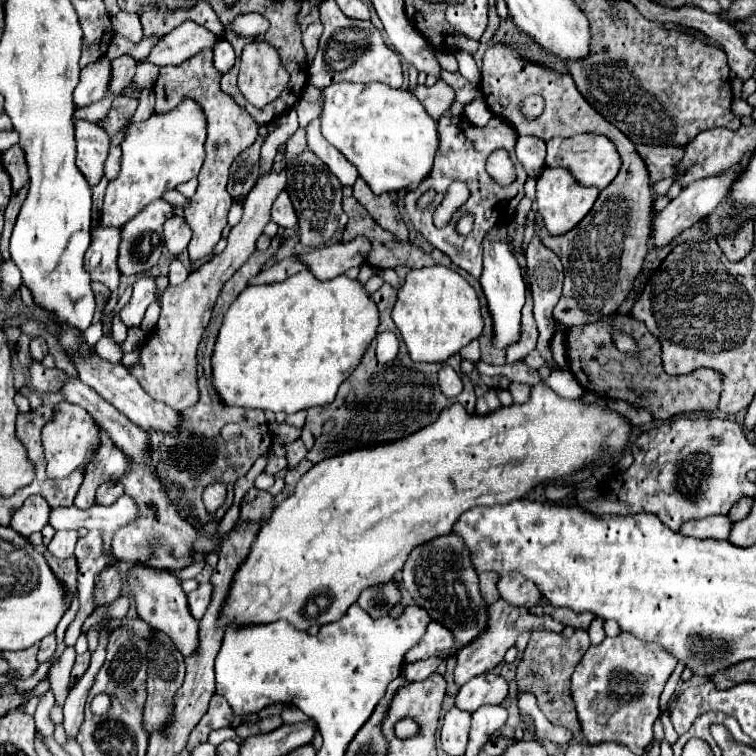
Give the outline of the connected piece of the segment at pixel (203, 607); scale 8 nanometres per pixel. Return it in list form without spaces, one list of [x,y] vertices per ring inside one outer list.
[[[203,583],[199,585],[197,591],[189,593],[187,599],[189,599],[189,611],[193,613],[193,617],[201,619],[211,603],[211,593],[213,593],[213,585],[211,583]]]

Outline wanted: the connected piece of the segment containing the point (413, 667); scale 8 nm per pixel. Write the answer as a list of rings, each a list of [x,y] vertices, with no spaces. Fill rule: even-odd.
[[[437,657],[415,661],[415,663],[403,665],[401,675],[407,681],[423,681],[423,679],[427,679],[437,669],[439,663],[441,663],[441,659],[437,659]]]

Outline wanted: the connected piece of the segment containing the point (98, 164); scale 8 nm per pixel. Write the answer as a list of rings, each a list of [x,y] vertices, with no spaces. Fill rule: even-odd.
[[[79,119],[75,123],[75,137],[77,137],[77,167],[93,187],[103,177],[103,163],[109,153],[109,137],[103,127],[87,119]]]

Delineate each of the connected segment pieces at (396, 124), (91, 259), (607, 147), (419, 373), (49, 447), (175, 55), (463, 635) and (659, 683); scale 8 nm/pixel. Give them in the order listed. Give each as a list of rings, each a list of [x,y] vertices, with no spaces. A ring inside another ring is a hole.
[[[337,83],[323,89],[325,105],[321,113],[321,131],[329,141],[353,163],[359,175],[369,183],[371,191],[381,195],[387,191],[399,191],[403,187],[421,183],[435,161],[439,151],[439,131],[437,121],[425,111],[425,107],[407,91],[393,89],[383,83]]]
[[[97,227],[91,235],[91,245],[85,253],[85,271],[93,281],[107,285],[113,293],[117,291],[119,271],[119,245],[121,245],[121,229],[105,229]]]
[[[581,133],[573,137],[553,137],[547,141],[547,159],[545,165],[549,167],[567,167],[571,169],[573,177],[585,185],[597,185],[599,189],[605,189],[619,173],[621,169],[621,157],[613,145],[613,141],[599,133]]]
[[[398,333],[398,337],[399,337],[399,338],[400,338],[400,346],[399,346],[399,357],[397,357],[397,359],[395,359],[395,361],[393,361],[393,363],[389,363],[389,365],[381,365],[381,363],[379,363],[379,361],[377,361],[377,359],[375,359],[375,350],[376,350],[376,339],[374,339],[374,340],[373,340],[373,343],[371,343],[371,345],[369,345],[369,349],[367,349],[367,351],[365,351],[365,357],[363,357],[363,359],[361,359],[361,363],[359,363],[359,367],[357,367],[357,369],[355,369],[355,371],[353,371],[353,373],[351,373],[351,377],[349,377],[349,379],[347,379],[347,381],[345,381],[345,383],[343,383],[343,385],[341,385],[341,387],[339,387],[339,393],[337,393],[337,399],[335,399],[335,401],[333,401],[333,405],[325,405],[325,407],[317,407],[317,409],[309,409],[309,411],[307,411],[307,421],[305,421],[305,429],[309,429],[309,431],[311,431],[311,433],[313,433],[313,435],[315,435],[315,447],[313,447],[313,449],[311,449],[311,451],[309,451],[309,453],[307,453],[307,457],[305,457],[305,461],[301,461],[301,465],[297,465],[297,469],[291,469],[291,471],[287,471],[287,477],[285,477],[285,481],[287,481],[287,487],[285,487],[285,493],[281,493],[281,495],[279,495],[279,497],[275,497],[275,505],[277,505],[277,503],[279,503],[279,501],[281,501],[281,499],[285,499],[285,497],[287,497],[287,495],[291,495],[291,493],[293,493],[293,489],[295,489],[295,485],[297,485],[297,481],[299,481],[299,479],[301,479],[301,475],[305,475],[305,473],[307,473],[307,471],[309,471],[309,469],[311,469],[311,467],[313,467],[313,465],[315,465],[315,463],[319,463],[319,461],[323,461],[323,459],[327,459],[327,457],[333,457],[333,455],[337,455],[337,453],[343,453],[343,451],[347,451],[347,449],[353,449],[353,447],[357,447],[357,445],[369,445],[369,443],[377,443],[377,441],[391,441],[391,439],[397,439],[397,437],[405,437],[405,433],[413,433],[413,429],[419,429],[419,427],[421,427],[421,425],[429,425],[429,421],[433,421],[433,417],[437,417],[437,413],[439,413],[439,411],[441,411],[441,409],[445,409],[445,405],[453,405],[453,403],[461,403],[461,405],[463,405],[463,407],[465,407],[465,409],[467,409],[467,411],[469,411],[469,413],[473,413],[473,411],[475,411],[475,389],[473,389],[473,383],[471,383],[471,379],[469,379],[469,377],[467,377],[467,375],[463,375],[463,373],[461,373],[461,379],[463,379],[463,383],[465,383],[465,387],[463,387],[463,393],[461,393],[461,395],[459,395],[459,397],[453,397],[453,399],[447,399],[447,397],[445,397],[445,395],[443,395],[443,393],[441,393],[441,391],[439,391],[439,387],[437,387],[437,379],[435,379],[435,373],[437,373],[437,371],[439,371],[439,369],[441,369],[441,367],[443,367],[443,365],[441,365],[441,363],[413,363],[413,361],[411,361],[411,359],[409,359],[409,355],[407,355],[407,348],[406,348],[406,345],[405,345],[405,343],[404,343],[404,342],[403,342],[403,340],[402,340],[402,339],[401,339],[401,337],[400,337],[400,334],[399,334],[399,333]],[[351,387],[353,387],[353,389],[357,389],[357,397],[359,397],[359,405],[357,405],[357,407],[355,407],[355,409],[351,409],[351,411],[347,411],[347,409],[345,409],[345,405],[343,405],[343,401],[345,401],[345,395],[347,395],[347,393],[349,393],[349,389],[351,389]],[[329,417],[333,417],[333,419],[335,419],[335,429],[333,429],[333,431],[331,431],[331,433],[323,433],[323,429],[321,429],[321,427],[323,427],[323,423],[325,423],[325,419],[329,419]]]
[[[61,401],[55,407],[53,417],[47,421],[47,425],[43,427],[43,433],[41,433],[45,459],[47,459],[47,475],[51,479],[65,479],[81,467],[87,469],[87,465],[93,461],[95,453],[101,447],[99,433],[101,433],[99,425],[95,423],[95,419],[85,409],[81,409],[79,405]]]
[[[185,21],[179,27],[175,27],[171,33],[161,37],[161,41],[153,47],[147,61],[153,61],[155,65],[181,65],[195,53],[203,49],[213,49],[217,43],[217,35],[209,29],[201,27],[195,21]]]
[[[455,535],[437,537],[429,541],[429,545],[415,549],[401,573],[401,585],[409,591],[419,607],[429,611],[431,619],[441,621],[447,629],[451,629],[457,647],[465,647],[465,643],[469,643],[473,637],[477,637],[477,633],[485,629],[487,605],[479,595],[477,581],[477,573],[471,567],[463,541]]]
[[[619,633],[615,637],[605,637],[603,643],[591,645],[583,659],[577,663],[575,673],[571,677],[571,697],[575,701],[575,709],[579,715],[579,723],[583,735],[589,743],[603,741],[619,741],[627,747],[647,747],[653,741],[653,723],[659,717],[659,695],[667,679],[671,677],[677,661],[669,657],[659,645],[649,645],[631,633]]]

